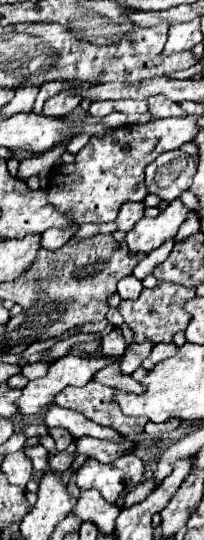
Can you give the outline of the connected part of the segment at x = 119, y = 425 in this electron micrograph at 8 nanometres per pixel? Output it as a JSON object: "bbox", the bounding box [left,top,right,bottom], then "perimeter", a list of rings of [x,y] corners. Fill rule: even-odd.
{"bbox":[55,381,147,435],"perimeter":[[[89,381],[85,387],[63,389],[55,397],[55,403],[59,407],[67,407],[81,413],[99,425],[113,427],[121,435],[141,433],[147,423],[147,417],[127,417],[125,413],[121,413],[119,405],[115,405],[115,393],[115,387]]]}

